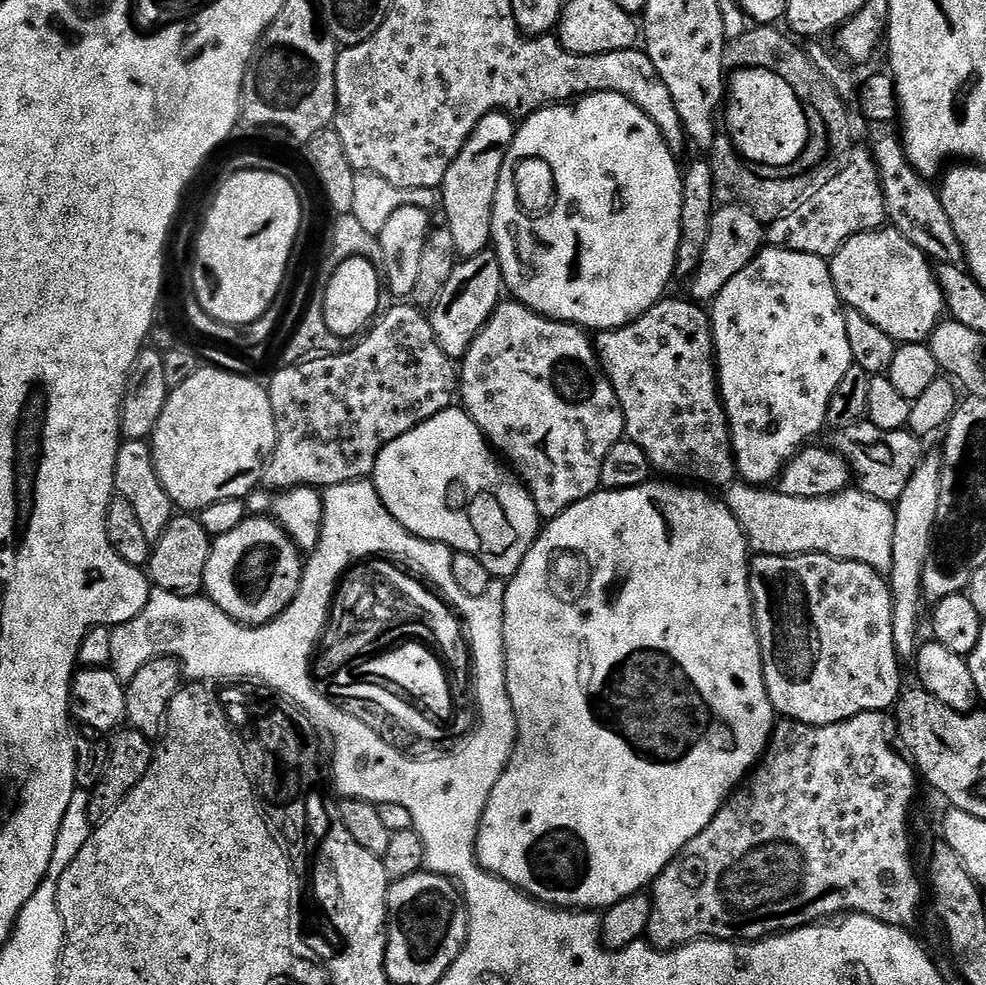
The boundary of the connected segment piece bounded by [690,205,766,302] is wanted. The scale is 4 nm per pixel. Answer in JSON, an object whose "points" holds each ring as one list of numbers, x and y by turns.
{"points":[[737,205,720,206,712,213,710,236,706,238,706,248,702,250,702,258,698,262,696,272,690,277,692,284,691,299,696,302,711,302,717,294,756,257,766,244,766,228,750,210]]}

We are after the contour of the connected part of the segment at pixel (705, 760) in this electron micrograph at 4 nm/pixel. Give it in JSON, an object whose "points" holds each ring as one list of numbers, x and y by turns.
{"points":[[649,482,631,488,630,490,618,490,609,492,601,490,592,496,587,496,582,502,570,506,561,516,547,521,540,529,534,546,526,554,522,566,507,581,504,589,504,657,506,658,506,686,510,694,512,709,516,715,516,745,512,756,508,759,504,773,498,778,493,792,486,802,486,810,480,819,480,830,476,835,476,861,480,863,487,872,502,878,508,884,526,893,527,896,542,904,563,908,565,910,607,910,613,908,618,902,622,902,630,894,643,892,656,877,666,870,670,861,676,859,683,853,684,847,691,842,718,814,718,810,724,807,724,801,744,783,752,769,760,763,760,758,768,748,768,742,772,738,774,727,774,709,764,681,764,667,762,666,762,654,760,643,754,631,754,617,752,614,752,595,748,589,748,566,750,563,750,549,748,539,744,536,742,526,730,514,730,510,724,505,723,499,716,500,707,491,696,486,685,486,680,482,664,482,668,484,656,484]]}

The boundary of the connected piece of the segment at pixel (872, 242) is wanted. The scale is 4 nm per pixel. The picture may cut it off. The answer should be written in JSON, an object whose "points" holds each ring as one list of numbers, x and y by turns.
{"points":[[885,226,874,232,863,232,850,238,831,257,832,281,838,290,841,301,847,307,866,314,874,326,886,330,890,338,900,344,922,344,927,341,945,315,944,295,942,294,933,265,918,246,911,244,903,234,891,226]]}

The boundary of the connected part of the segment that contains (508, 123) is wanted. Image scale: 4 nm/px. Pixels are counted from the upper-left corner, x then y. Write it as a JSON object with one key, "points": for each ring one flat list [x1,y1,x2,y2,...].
{"points":[[491,112,478,122,474,134,462,146,458,158,446,170,442,185,442,209,447,228,454,236,457,257,467,258,479,252,489,251,492,244,492,207,496,201,498,178,502,174,502,162,516,137,517,125,506,112]]}

